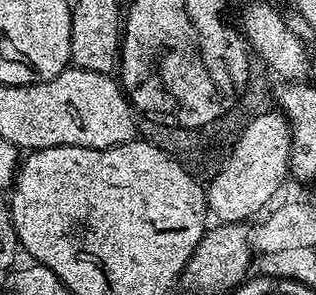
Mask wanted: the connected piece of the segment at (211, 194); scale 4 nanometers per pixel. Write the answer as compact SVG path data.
M272 110L265 111L262 115L261 112L254 114L243 129L231 157L227 157L227 165L223 165L223 169L219 169L219 173L208 180L209 213L218 224L244 224L249 221L245 219L252 215L260 216L274 202L272 199L276 197L281 182L289 175L293 133L280 110Z

